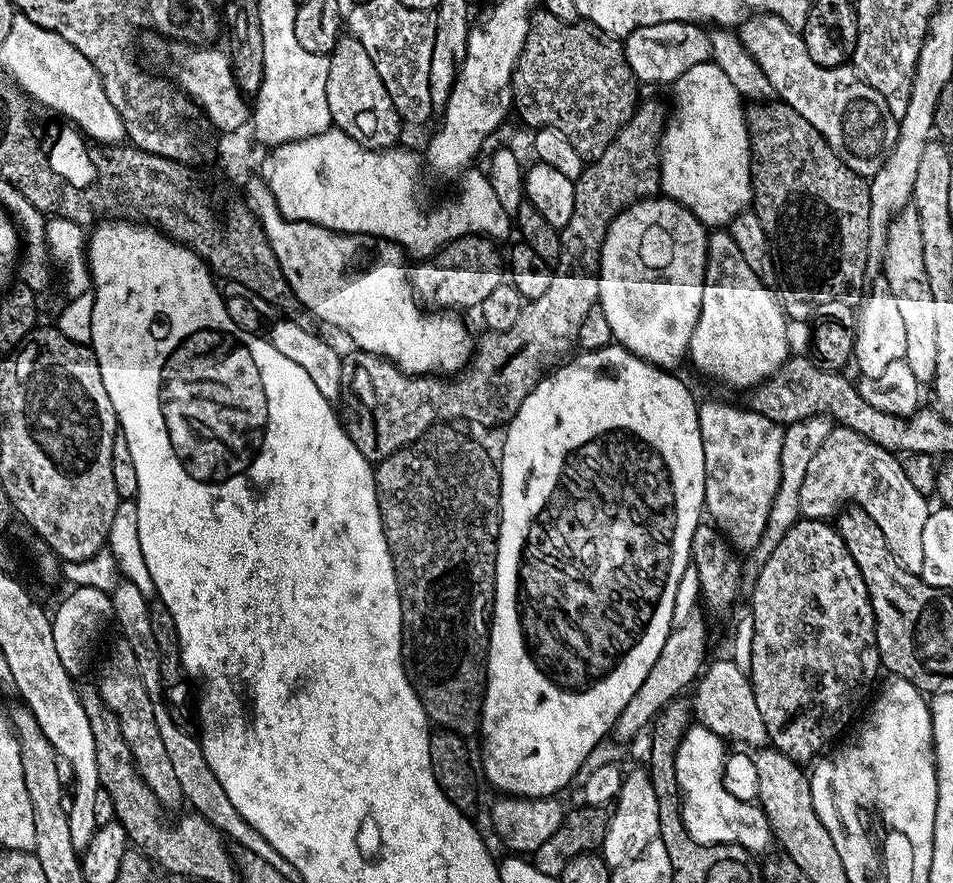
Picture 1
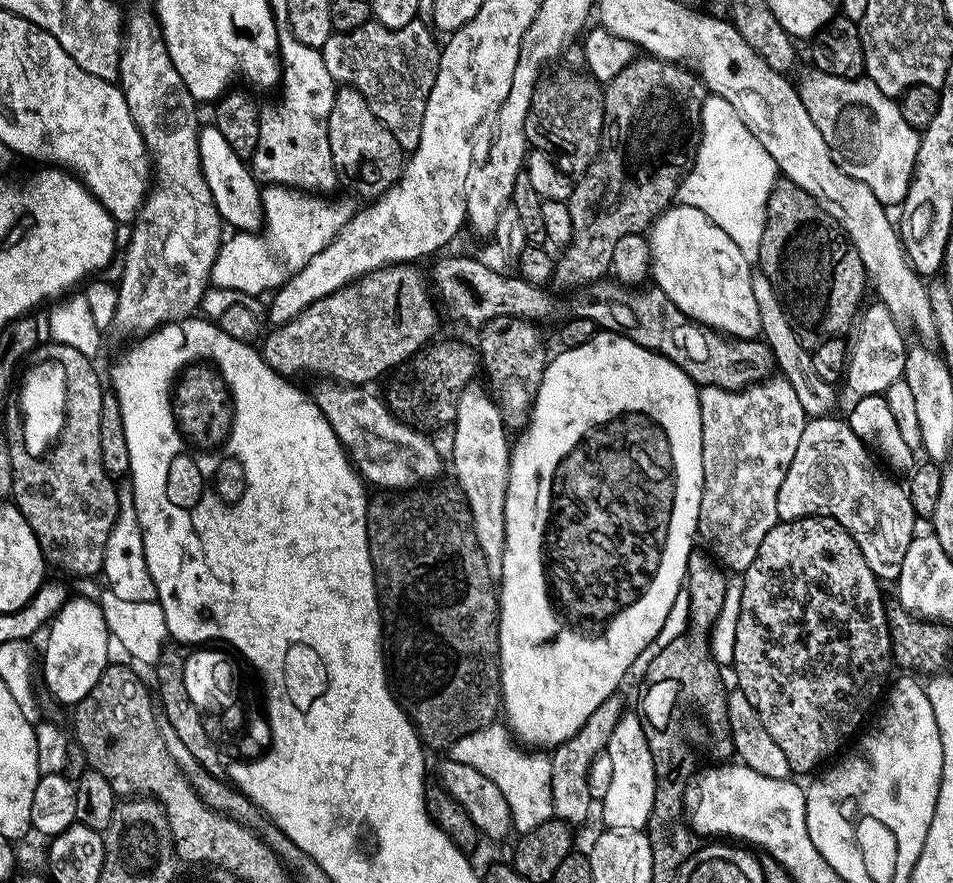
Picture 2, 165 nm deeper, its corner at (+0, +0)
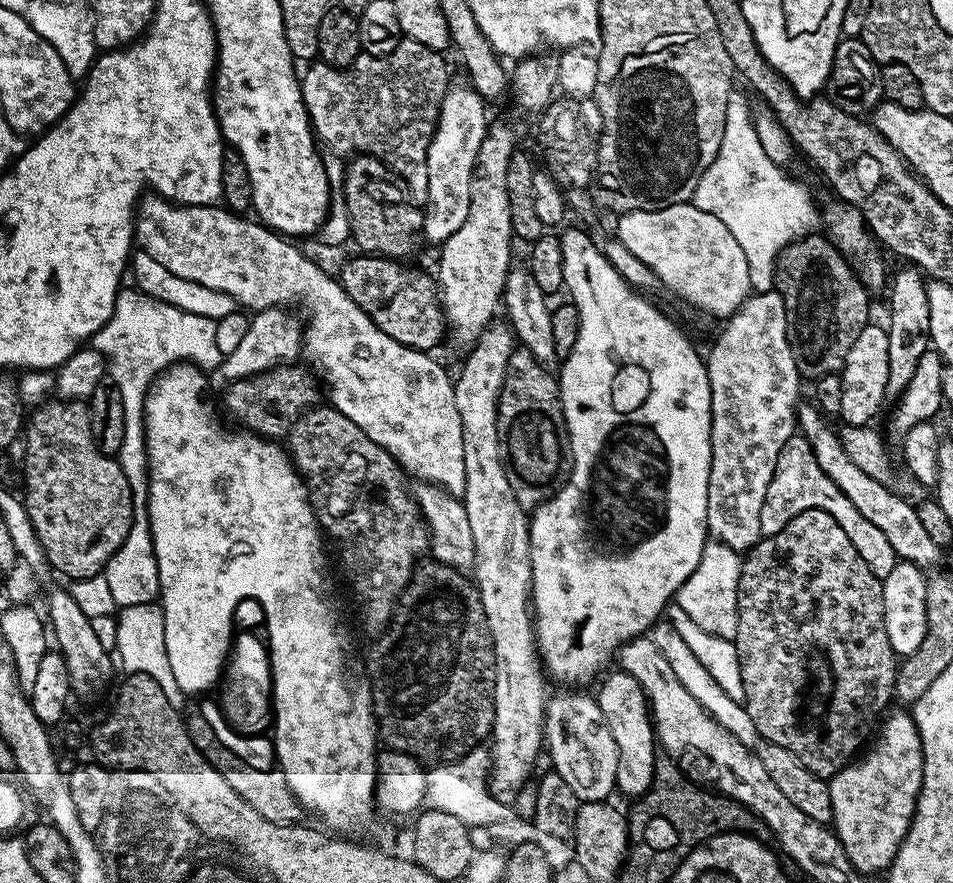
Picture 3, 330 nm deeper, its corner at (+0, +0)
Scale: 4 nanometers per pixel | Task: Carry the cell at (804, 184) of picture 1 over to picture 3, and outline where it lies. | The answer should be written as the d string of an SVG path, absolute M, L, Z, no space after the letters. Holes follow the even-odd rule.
M824 234L803 236L776 256L774 290L786 306L790 350L805 381L815 382L826 374L839 373L850 354L850 346L854 346L854 338L869 323L869 289L848 264L849 257Z

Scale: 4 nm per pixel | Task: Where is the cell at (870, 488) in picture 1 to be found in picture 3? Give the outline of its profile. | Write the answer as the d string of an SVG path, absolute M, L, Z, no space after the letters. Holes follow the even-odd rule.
M794 434L782 446L782 454L778 454L778 462L774 466L774 478L770 478L770 486L766 490L766 502L762 502L762 522L760 531L765 537L777 536L789 522L801 514L808 514L815 510L817 513L832 516L842 530L846 530L846 538L854 542L854 550L862 554L866 566L878 577L886 577L890 570L898 562L898 557L894 546L890 546L886 534L874 526L874 522L866 522L858 510L854 510L854 502L838 490L834 482L818 466L818 462L812 453L812 447L808 445L805 436Z

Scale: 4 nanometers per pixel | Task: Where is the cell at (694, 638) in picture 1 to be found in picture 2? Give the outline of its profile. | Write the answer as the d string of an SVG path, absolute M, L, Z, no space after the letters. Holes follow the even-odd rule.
M619 695L606 698L606 702L602 702L602 706L598 706L598 710L594 710L594 714L590 714L590 718L586 718L586 722L582 726L582 730L578 730L578 734L574 734L566 742L559 744L557 748L551 749L550 794L553 795L552 815L555 819L562 820L569 826L586 823L588 815L594 808L594 802L590 798L590 786L588 785L590 766L594 762L594 758L601 756L607 749L610 734L614 734L614 726L618 726L618 718L624 715L626 711L626 705L620 699Z

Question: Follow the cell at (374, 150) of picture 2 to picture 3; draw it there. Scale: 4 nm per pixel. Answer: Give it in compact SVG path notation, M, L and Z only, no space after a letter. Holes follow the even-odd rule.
M356 154L344 169L344 194L349 210L351 239L359 251L373 256L384 256L398 261L412 258L416 247L422 244L424 212L413 200L408 185L393 172L379 156Z

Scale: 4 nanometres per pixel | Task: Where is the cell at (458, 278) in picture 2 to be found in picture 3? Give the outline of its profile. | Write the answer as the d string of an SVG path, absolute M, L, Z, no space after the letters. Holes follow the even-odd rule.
M355 254L340 268L338 279L354 302L390 338L402 342L402 346L419 352L431 353L446 340L444 305L440 303L440 289L420 268L411 268L411 263L384 256Z

